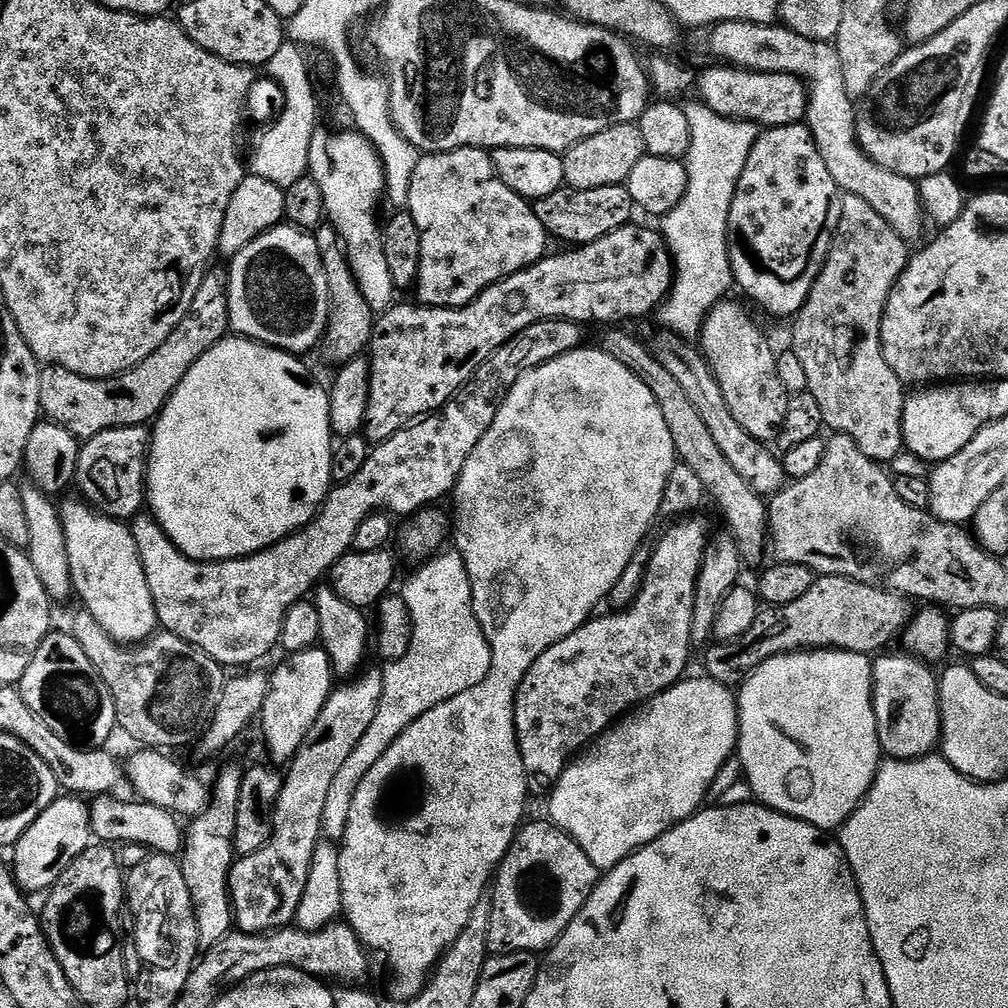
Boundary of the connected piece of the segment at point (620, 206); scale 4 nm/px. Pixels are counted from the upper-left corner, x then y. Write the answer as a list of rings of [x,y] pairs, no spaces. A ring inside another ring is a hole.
[[[619,184],[602,186],[598,190],[574,190],[561,186],[554,194],[535,201],[534,211],[549,237],[556,239],[557,236],[568,243],[565,245],[579,246],[623,228],[633,219],[634,205],[628,196],[627,187]]]

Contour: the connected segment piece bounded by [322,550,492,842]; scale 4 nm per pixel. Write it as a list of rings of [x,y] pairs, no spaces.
[[[441,550],[417,568],[420,569],[402,589],[404,605],[412,623],[412,637],[406,654],[383,669],[384,689],[374,722],[370,722],[358,746],[354,746],[354,754],[342,762],[342,770],[334,774],[334,782],[330,782],[330,790],[326,794],[322,832],[332,842],[343,841],[350,818],[350,802],[354,802],[354,794],[370,766],[374,766],[374,762],[386,754],[388,747],[415,720],[422,718],[422,714],[478,686],[490,670],[490,646],[484,641],[482,630],[476,625],[476,616],[472,613],[472,591],[460,555],[455,550]]]

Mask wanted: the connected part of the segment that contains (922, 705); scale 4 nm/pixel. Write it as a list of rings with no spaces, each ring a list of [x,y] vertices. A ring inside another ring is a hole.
[[[877,655],[876,665],[870,668],[870,709],[881,753],[894,760],[925,759],[940,737],[940,710],[934,699],[933,681],[929,681],[917,659],[884,655]]]

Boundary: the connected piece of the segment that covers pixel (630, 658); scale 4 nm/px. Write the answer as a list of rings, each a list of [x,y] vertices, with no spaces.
[[[696,518],[677,519],[673,523],[676,525],[657,542],[648,560],[644,581],[639,581],[636,595],[627,608],[613,611],[613,616],[597,615],[589,619],[577,632],[550,646],[550,650],[542,653],[538,662],[530,666],[526,678],[516,691],[516,700],[512,706],[520,763],[529,777],[537,776],[549,782],[559,780],[566,765],[581,749],[591,745],[625,714],[651,701],[653,696],[666,691],[685,675],[688,642],[692,640],[693,596],[710,544],[703,522],[692,519]]]

